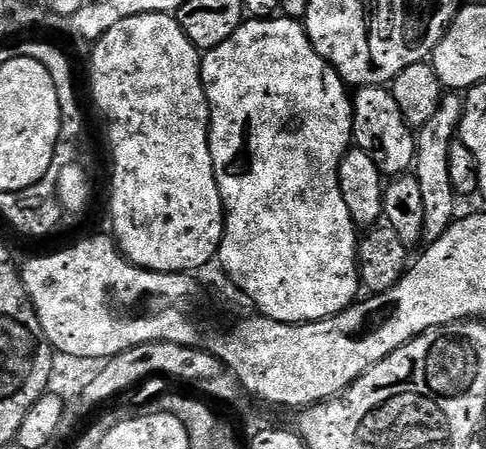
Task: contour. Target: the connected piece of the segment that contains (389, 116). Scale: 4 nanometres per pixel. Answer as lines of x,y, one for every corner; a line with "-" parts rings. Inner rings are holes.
362,85
352,94
353,102
353,145
367,151
375,159
381,176
392,179
414,168
417,159
417,139
414,130
403,119
399,103
395,103
392,92
380,85

